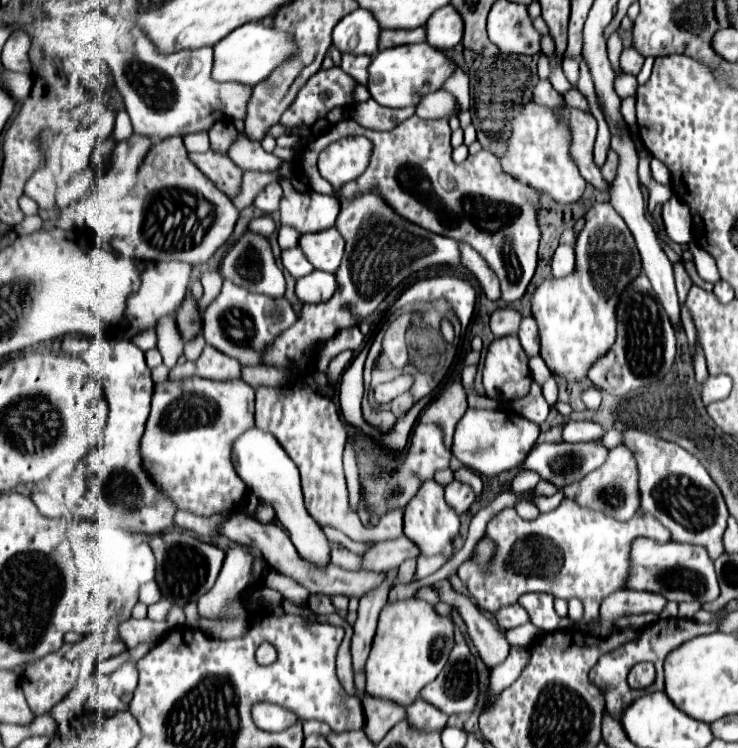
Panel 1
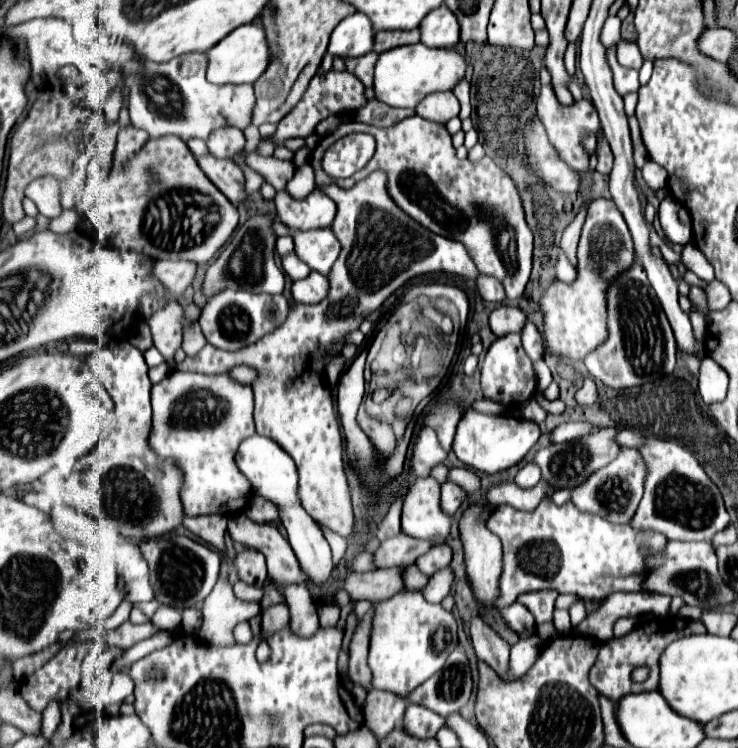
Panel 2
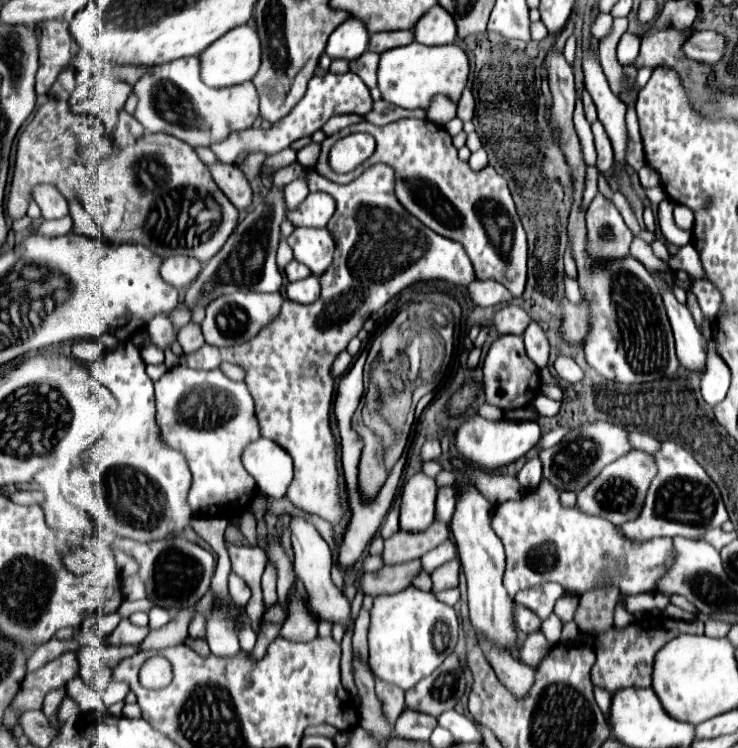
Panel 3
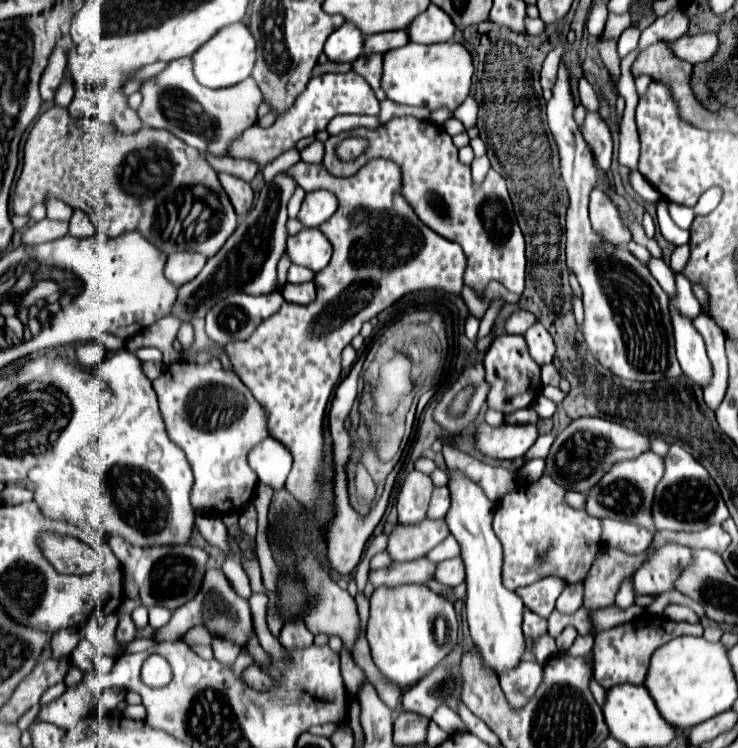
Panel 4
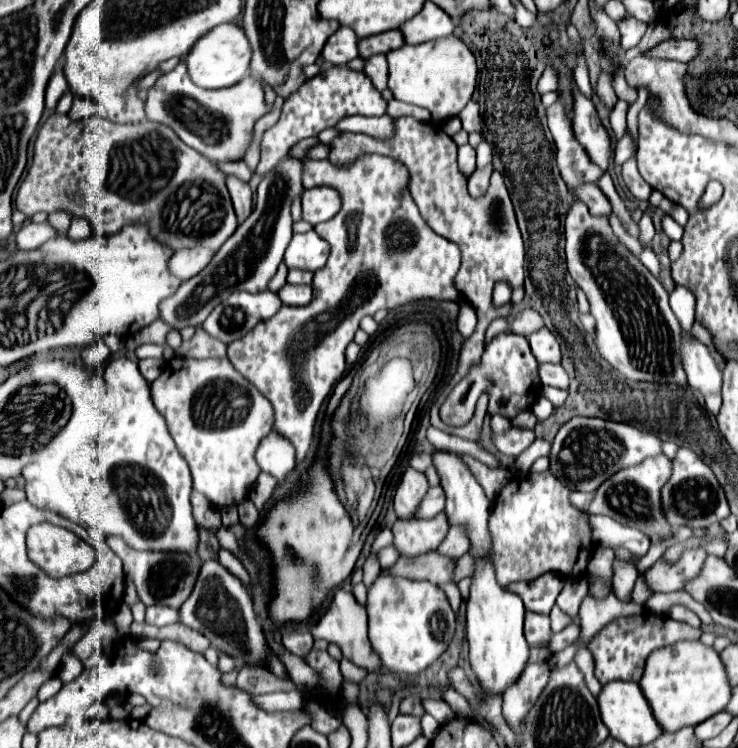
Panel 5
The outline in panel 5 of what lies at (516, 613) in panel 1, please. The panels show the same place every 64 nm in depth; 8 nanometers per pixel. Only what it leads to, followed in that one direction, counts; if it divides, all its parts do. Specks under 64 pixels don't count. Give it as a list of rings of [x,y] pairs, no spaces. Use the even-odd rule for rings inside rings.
[[[526,612],[524,636],[526,636],[530,646],[546,646],[550,642],[550,638],[552,638],[550,618],[534,614],[534,612]]]

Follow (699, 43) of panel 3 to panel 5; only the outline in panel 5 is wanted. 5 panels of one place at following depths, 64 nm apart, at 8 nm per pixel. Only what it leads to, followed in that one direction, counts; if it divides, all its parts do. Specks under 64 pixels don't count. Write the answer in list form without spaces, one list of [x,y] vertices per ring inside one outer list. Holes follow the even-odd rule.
[[[672,38],[666,40],[662,44],[658,44],[656,48],[652,48],[648,52],[648,56],[660,56],[660,58],[670,58],[670,60],[678,60],[678,62],[690,62],[692,58],[700,56],[702,52],[702,44],[698,44],[692,38]]]

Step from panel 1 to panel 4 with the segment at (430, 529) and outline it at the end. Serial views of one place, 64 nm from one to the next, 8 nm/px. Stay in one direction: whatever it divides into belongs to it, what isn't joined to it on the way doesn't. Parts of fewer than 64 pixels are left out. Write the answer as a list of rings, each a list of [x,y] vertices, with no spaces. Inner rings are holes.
[[[412,470],[404,478],[404,484],[396,498],[398,522],[400,524],[420,524],[422,520],[426,520],[432,490],[434,490],[434,484],[430,476],[418,470]]]

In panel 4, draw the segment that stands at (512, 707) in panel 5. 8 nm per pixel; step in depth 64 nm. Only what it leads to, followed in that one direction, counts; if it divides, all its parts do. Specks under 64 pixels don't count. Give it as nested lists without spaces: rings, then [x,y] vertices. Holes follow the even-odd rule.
[[[534,660],[520,662],[518,666],[500,672],[500,686],[514,708],[522,708],[536,692],[542,680],[542,666]]]

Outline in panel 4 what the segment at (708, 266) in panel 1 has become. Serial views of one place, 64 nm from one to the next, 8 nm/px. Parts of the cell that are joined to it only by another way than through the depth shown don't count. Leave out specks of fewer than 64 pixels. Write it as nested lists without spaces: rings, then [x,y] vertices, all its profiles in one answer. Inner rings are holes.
[[[678,246],[674,252],[672,252],[672,258],[670,258],[670,268],[674,272],[682,272],[686,266],[688,266],[688,260],[690,260],[690,246]]]

